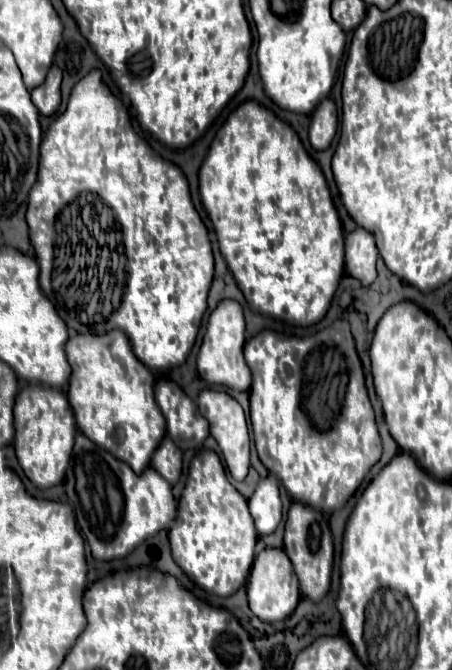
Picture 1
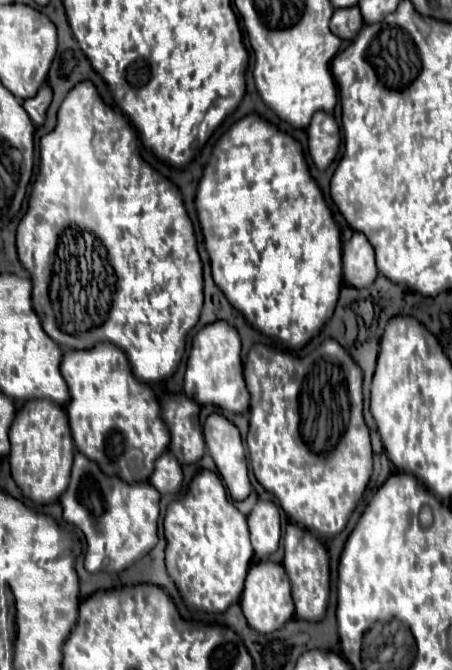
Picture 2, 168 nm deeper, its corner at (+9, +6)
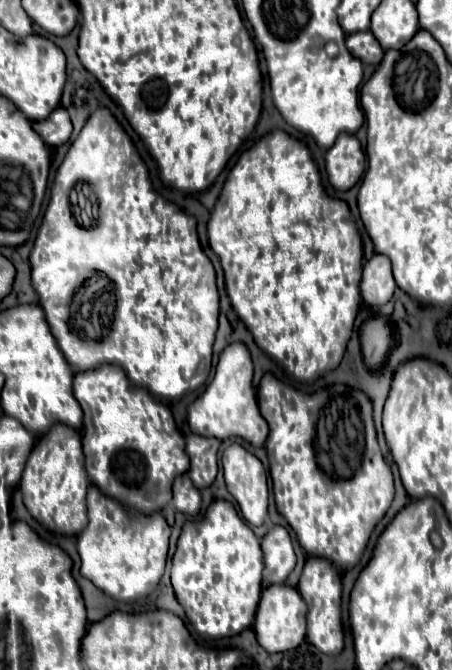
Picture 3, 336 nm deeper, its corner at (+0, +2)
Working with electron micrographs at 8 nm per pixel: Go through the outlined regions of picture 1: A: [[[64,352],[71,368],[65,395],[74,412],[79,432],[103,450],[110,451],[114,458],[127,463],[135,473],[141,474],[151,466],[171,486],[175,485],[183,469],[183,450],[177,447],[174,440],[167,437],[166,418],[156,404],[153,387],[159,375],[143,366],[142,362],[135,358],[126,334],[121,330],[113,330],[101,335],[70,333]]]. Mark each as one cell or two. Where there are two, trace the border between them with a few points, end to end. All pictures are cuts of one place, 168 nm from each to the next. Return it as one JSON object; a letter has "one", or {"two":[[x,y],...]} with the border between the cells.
{"A":{"two":[[166,435],[153,451],[150,460],[151,465]]}}

